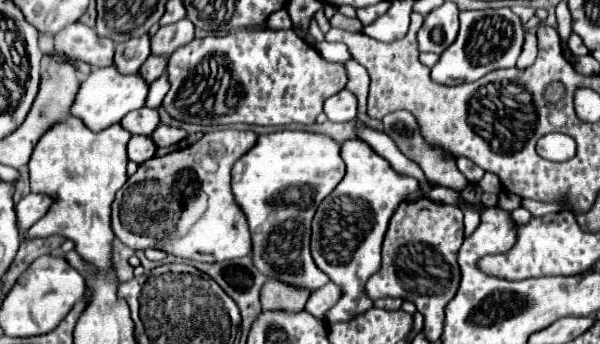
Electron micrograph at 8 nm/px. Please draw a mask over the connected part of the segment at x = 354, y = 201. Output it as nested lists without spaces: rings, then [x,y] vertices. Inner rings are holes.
[[[361,139],[345,141],[341,145],[341,159],[347,165],[347,173],[335,191],[319,205],[311,233],[311,255],[317,267],[341,287],[339,301],[325,315],[327,325],[349,321],[373,305],[365,293],[365,283],[381,267],[381,243],[387,223],[395,207],[409,193],[421,189],[417,179],[395,173],[391,165]]]

